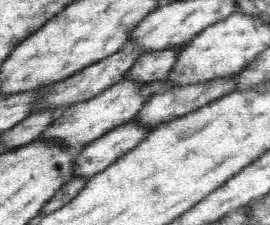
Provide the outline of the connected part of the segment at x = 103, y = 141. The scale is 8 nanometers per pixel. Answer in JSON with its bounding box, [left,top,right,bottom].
[73,119,151,178]

